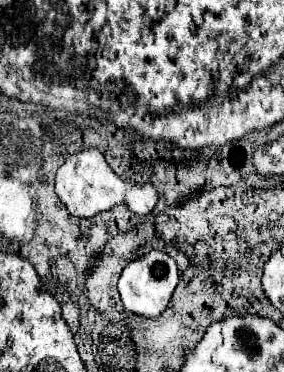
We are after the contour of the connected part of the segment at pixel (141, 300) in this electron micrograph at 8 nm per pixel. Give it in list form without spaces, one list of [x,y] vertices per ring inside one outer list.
[[[153,249],[145,257],[131,261],[123,269],[119,277],[119,295],[121,295],[123,307],[141,317],[159,317],[167,309],[169,299],[177,287],[177,281],[179,281],[179,269],[175,259],[163,251]]]

